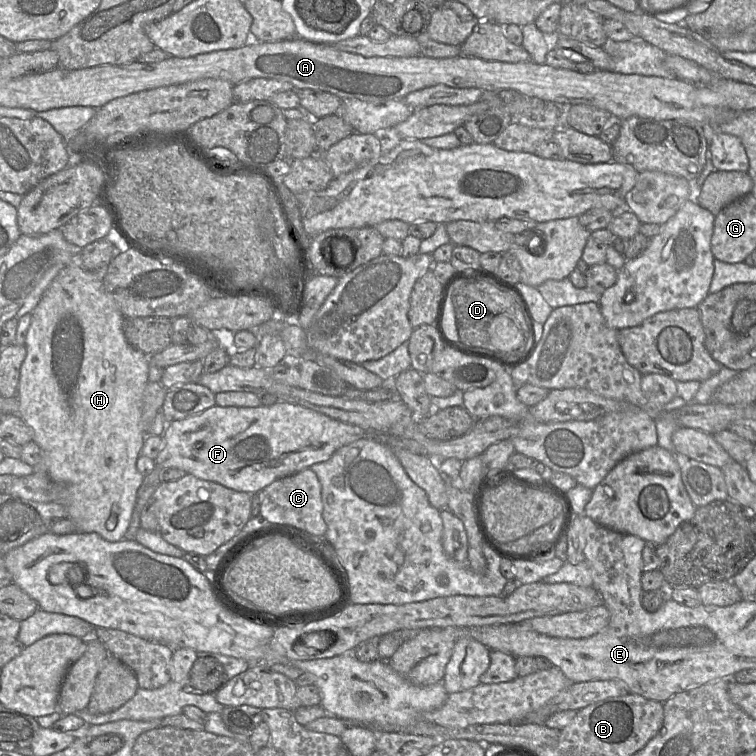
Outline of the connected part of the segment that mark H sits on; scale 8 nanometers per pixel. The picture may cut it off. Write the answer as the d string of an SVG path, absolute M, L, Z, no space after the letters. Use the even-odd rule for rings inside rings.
M78 263L65 266L53 279L39 303L31 312L31 324L28 328L25 348L26 357L20 369L17 392L17 414L32 429L33 440L41 449L41 461L33 466L34 471L45 473L53 482L62 485L62 497L56 503L62 504L72 522L76 532L97 533L109 542L117 542L125 537L129 527L131 515L136 502L138 489L144 476L137 470L136 461L141 453L143 441L146 437L141 430L141 414L143 409L143 394L149 374L149 357L134 348L127 341L123 331L124 316L117 303L104 286L105 269L87 270Z

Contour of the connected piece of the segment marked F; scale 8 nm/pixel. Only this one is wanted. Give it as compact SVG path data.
M277 402L270 407L215 405L200 414L168 423L162 436L163 448L155 459L157 466L178 468L186 474L218 483L234 491L254 494L277 479L327 461L339 448L364 437L365 431L297 404Z

